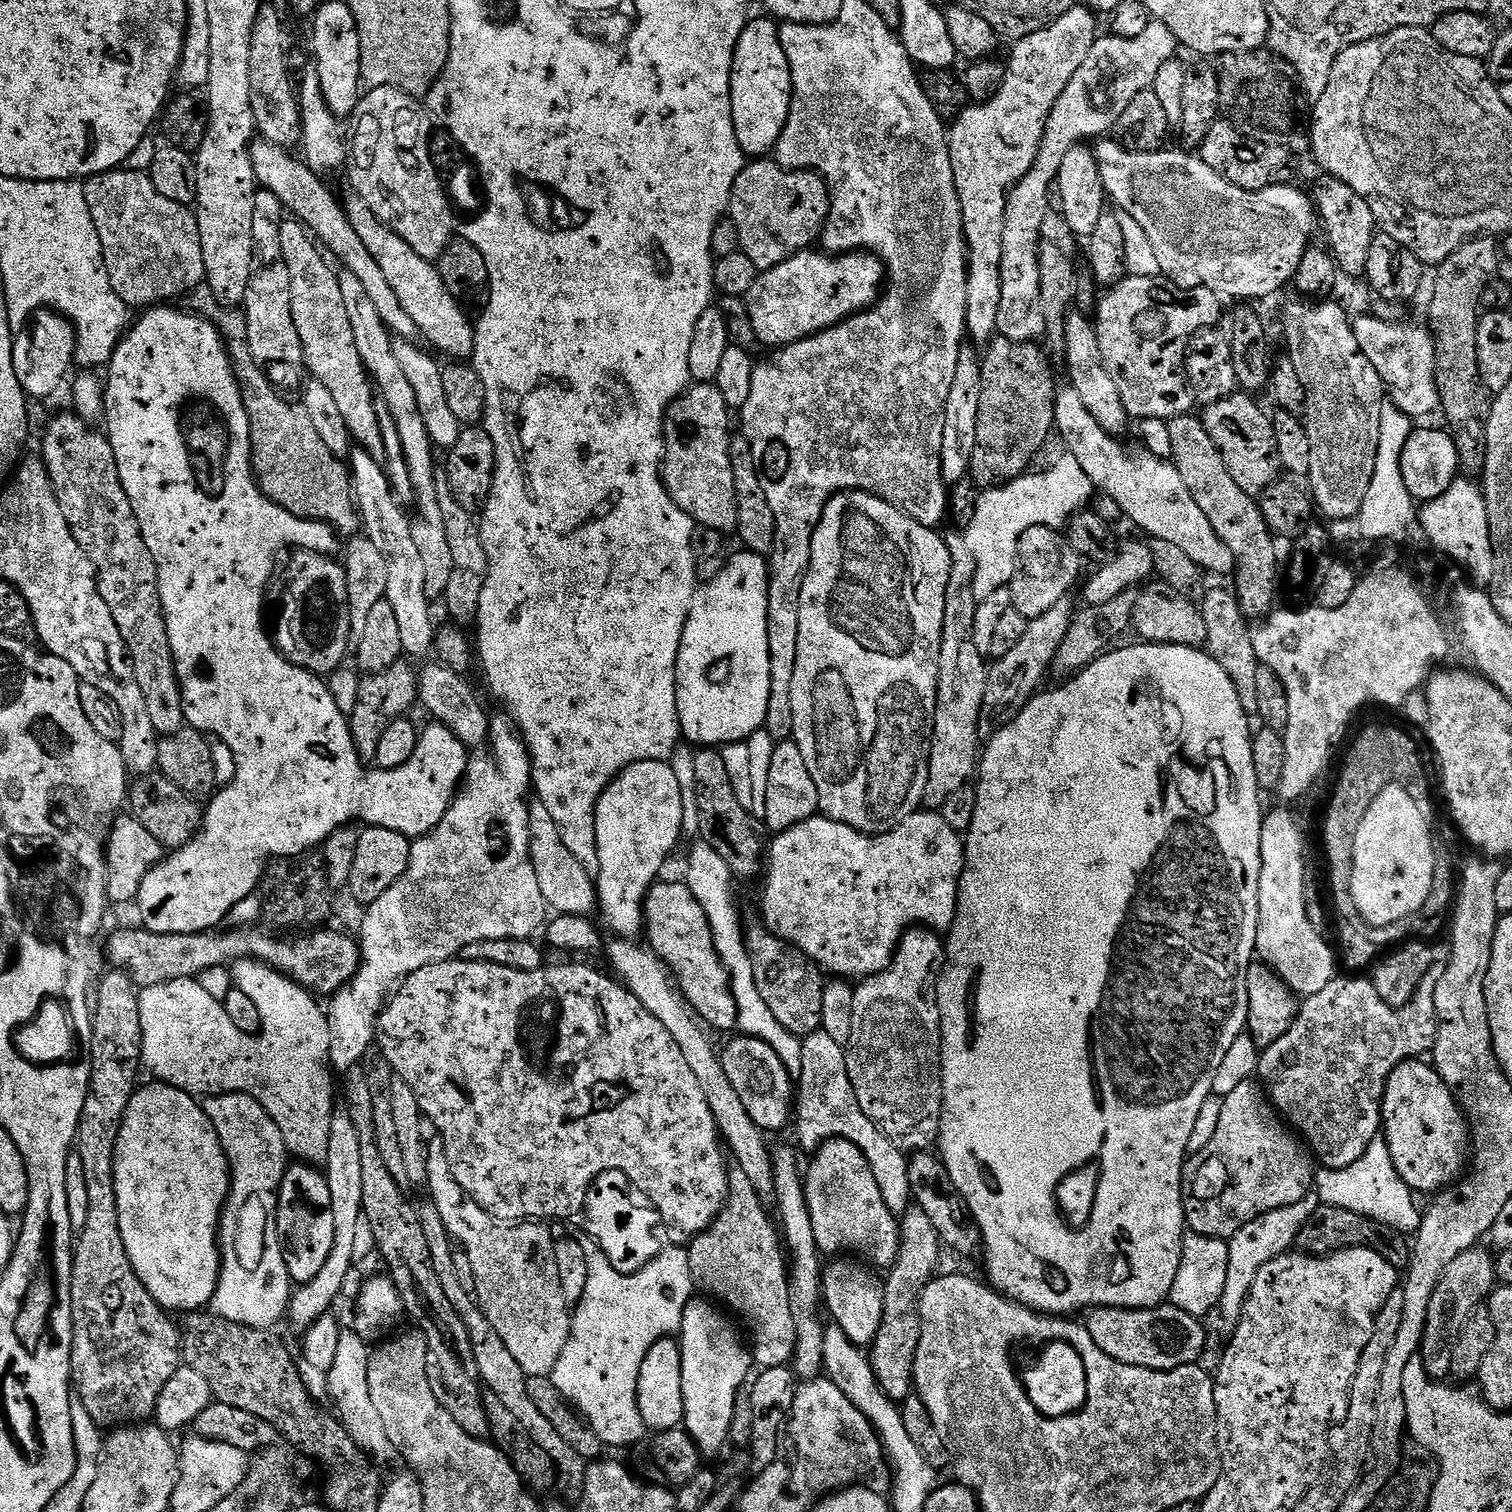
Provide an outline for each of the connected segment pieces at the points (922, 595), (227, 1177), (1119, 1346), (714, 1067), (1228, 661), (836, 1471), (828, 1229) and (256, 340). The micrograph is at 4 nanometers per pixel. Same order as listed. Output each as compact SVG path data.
M858 491L839 492L828 499L828 505L824 507L822 518L814 530L808 572L802 582L798 610L798 662L794 666L794 682L790 682L790 702L794 706L791 739L795 740L798 750L802 750L810 778L814 778L814 786L818 786L820 812L834 822L842 822L856 832L865 832L871 837L894 830L906 822L906 818L913 816L924 802L938 694L942 618L946 614L946 582L950 582L952 565L947 539L938 533L936 528L927 528L914 522L914 518L880 496Z
M151 1082L137 1087L135 1094L130 1098L130 1106L126 1106L126 1114L122 1118L122 1126L116 1143L116 1157L114 1158L114 1190L118 1198L118 1226L122 1234L122 1242L126 1246L126 1254L130 1258L133 1270L153 1296L154 1301L169 1313L187 1314L207 1309L212 1302L212 1295L216 1293L218 1278L220 1277L220 1216L224 1213L224 1203L228 1200L228 1191L232 1185L232 1174L228 1170L228 1159L222 1150L222 1142L204 1113L203 1103L197 1097L186 1094L169 1084Z
M1170 1302L1155 1308L1094 1308L1087 1313L1086 1327L1094 1346L1110 1358L1139 1368L1153 1368L1169 1372L1178 1366L1195 1364L1210 1344L1209 1333L1204 1333L1201 1317L1186 1314Z
M612 938L609 941L608 960L612 963L611 971L624 987L634 994L634 998L638 998L638 1002L642 1002L642 1006L646 1006L646 1010L650 1010L650 1014L654 1014L654 1018L658 1018L658 1022L662 1022L662 1026L670 1030L670 1038L678 1042L678 1050L682 1050L690 1070L694 1070L694 1078L698 1078L698 1086L702 1086L702 1094L706 1094L706 1102L710 1106L710 1114L714 1114L716 1128L720 1131L731 1157L733 1154L736 1158L735 1165L743 1170L762 1198L773 1197L773 1155L766 1146L765 1135L748 1115L742 1098L738 1097L730 1083L730 1078L726 1078L718 1048L708 1041L709 1033L702 1027L692 1009L685 1004L669 969L665 968L655 952L643 943L623 938Z
M1209 587L1203 600L1199 601L1199 606L1202 618L1206 621L1208 655L1215 658L1222 670L1226 670L1226 678L1234 682L1234 690L1238 690L1238 702L1242 702L1245 712L1255 714L1258 710L1258 670L1262 665L1254 654L1249 617L1245 616L1235 591L1229 589L1227 592L1224 588Z
M817 1378L807 1381L797 1391L790 1417L792 1444L800 1455L802 1463L808 1467L808 1480L819 1494L839 1492L842 1488L851 1488L859 1476L872 1472L879 1466L884 1456L880 1445L880 1436L863 1413L838 1390L830 1379Z
M826 1140L811 1160L803 1182L814 1237L821 1253L832 1256L828 1258L851 1254L869 1265L877 1264L881 1270L891 1268L900 1257L900 1221L897 1213L886 1206L864 1152L849 1140Z
M263 190L257 191L256 197L254 198L254 230L252 231L252 273L250 274L250 286L248 287L248 293L244 299L242 305L242 311L246 322L248 323L248 341L250 342L250 354L254 354L254 362L260 368L263 368L268 373L268 379L271 380L272 384L277 389L286 391L294 388L299 389L302 384L300 380L300 372L302 376L302 369L304 368L304 351L302 350L302 338L298 338L298 326L294 326L294 314L292 313L292 306L290 304L290 269L286 267L286 258L282 258L282 230L281 226L284 224L286 219L286 209L284 203L281 202L277 196L265 192Z

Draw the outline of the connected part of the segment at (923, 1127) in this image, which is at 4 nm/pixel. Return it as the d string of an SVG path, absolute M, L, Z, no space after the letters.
M917 926L908 929L900 939L900 945L892 956L890 966L878 974L859 981L854 988L854 1010L850 1042L846 1045L844 1057L858 1106L878 1126L890 1142L905 1154L931 1149L940 1134L940 1119L944 1105L942 1090L942 1049L946 1043L940 1029L942 1017L938 1006L938 982L946 967L946 944L937 933Z

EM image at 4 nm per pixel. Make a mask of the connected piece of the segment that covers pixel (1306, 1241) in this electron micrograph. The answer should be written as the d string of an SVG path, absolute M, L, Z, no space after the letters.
M1329 1204L1320 1206L1314 1214L1311 1214L1298 1234L1296 1244L1299 1251L1310 1256L1329 1256L1331 1252L1338 1252L1341 1248L1369 1248L1382 1254L1382 1258L1386 1258L1386 1262L1390 1262L1390 1266L1398 1270L1407 1269L1408 1263L1412 1260L1413 1250L1409 1237L1398 1229L1366 1218L1349 1208Z

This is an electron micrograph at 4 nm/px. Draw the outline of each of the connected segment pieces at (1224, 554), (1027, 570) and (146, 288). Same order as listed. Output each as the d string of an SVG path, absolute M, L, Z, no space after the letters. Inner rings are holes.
M1071 386L1061 387L1056 393L1054 428L1064 439L1068 447L1065 449L1078 458L1078 466L1086 470L1093 489L1097 493L1105 492L1145 532L1145 537L1179 546L1205 573L1217 572L1228 577L1235 573L1234 554L1226 542L1214 534L1214 526L1210 526L1210 518L1202 514L1198 502L1190 498L1190 490L1182 483L1182 474L1178 474L1175 464L1149 454L1131 456L1117 437L1098 426L1098 418L1086 410L1082 398L1078 398L1078 390Z
M1034 526L1022 534L1016 566L1012 573L1012 606L1027 620L1038 618L1054 606L1054 602L1065 599L1068 591L1081 579L1080 564L1082 557L1068 544L1067 535L1061 534L1055 528Z
M121 166L111 172L103 172L97 176L89 176L83 181L86 203L90 208L90 215L94 220L94 226L98 230L98 236L101 238L102 250L104 251L106 270L109 271L110 283L114 288L118 297L122 298L122 302L128 305L129 309L139 310L147 309L149 306L160 306L165 302L172 302L177 298L183 298L188 293L195 290L200 284L205 283L204 263L202 262L202 238L198 234L198 222L196 221L196 213L187 204L179 204L178 202L170 202L170 198L165 198L162 194L158 194L158 190L154 190L154 182L148 177L147 172L129 172L127 168Z

